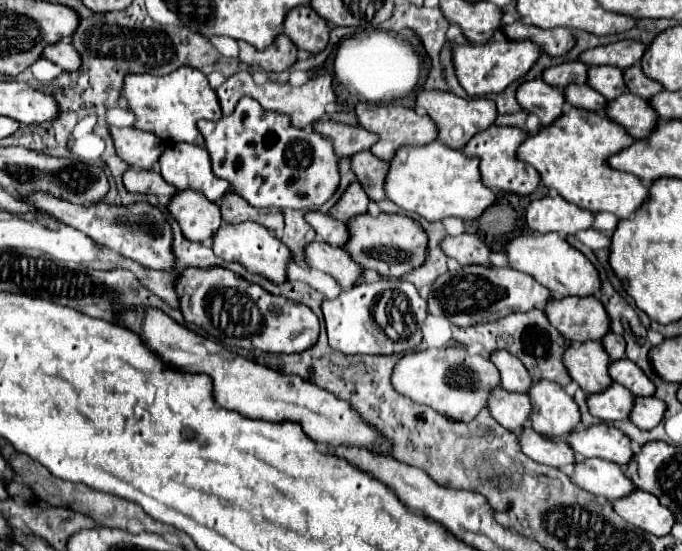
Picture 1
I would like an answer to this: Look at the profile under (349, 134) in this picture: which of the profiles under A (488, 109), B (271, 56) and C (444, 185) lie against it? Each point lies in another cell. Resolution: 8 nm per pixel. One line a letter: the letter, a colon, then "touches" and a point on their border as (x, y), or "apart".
A: apart
B: apart
C: apart

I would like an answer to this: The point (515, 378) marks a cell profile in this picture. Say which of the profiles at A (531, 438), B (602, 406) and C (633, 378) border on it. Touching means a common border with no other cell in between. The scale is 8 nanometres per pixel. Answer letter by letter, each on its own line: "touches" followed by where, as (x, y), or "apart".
A: apart
B: apart
C: apart

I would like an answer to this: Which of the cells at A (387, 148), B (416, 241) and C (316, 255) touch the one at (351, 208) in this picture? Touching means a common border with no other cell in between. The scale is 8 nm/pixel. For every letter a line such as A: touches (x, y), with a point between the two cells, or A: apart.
A: apart
B: touches (356, 216)
C: apart

